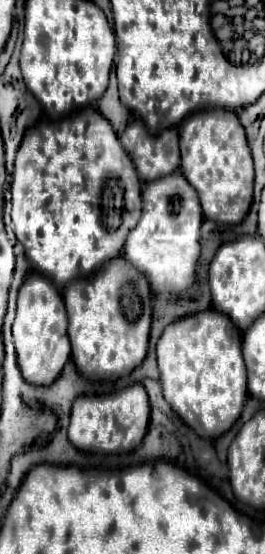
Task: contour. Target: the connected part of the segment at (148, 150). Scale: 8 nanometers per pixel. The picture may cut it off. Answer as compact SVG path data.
M133 119L129 123L129 127L125 129L123 135L119 135L119 141L123 145L123 149L129 153L131 161L135 163L135 169L139 173L139 179L143 183L147 181L155 181L159 177L171 175L173 171L179 169L179 137L177 137L177 129L165 129L159 137L151 137L145 129L145 125L139 119Z

